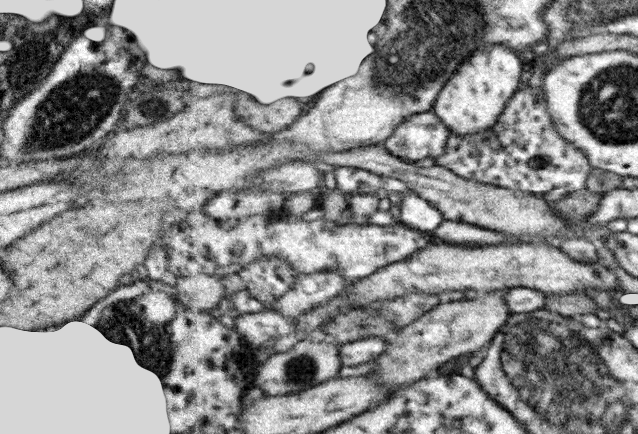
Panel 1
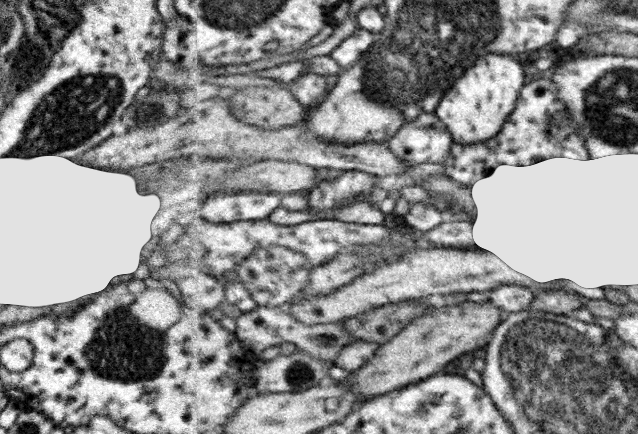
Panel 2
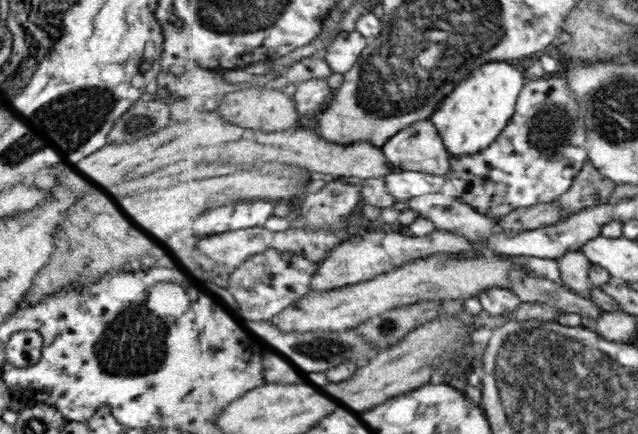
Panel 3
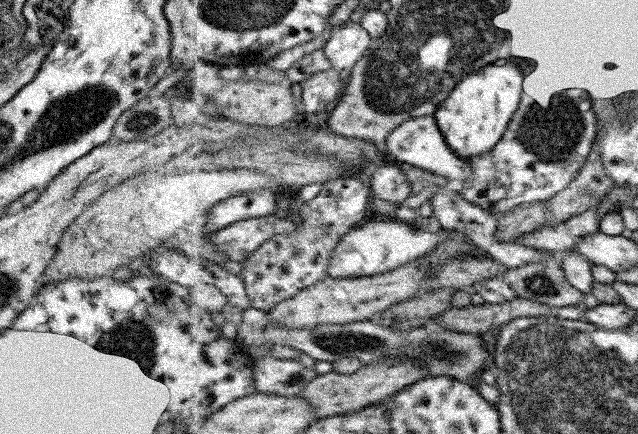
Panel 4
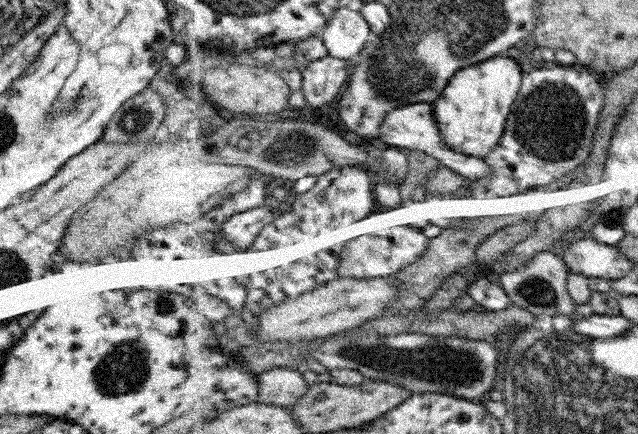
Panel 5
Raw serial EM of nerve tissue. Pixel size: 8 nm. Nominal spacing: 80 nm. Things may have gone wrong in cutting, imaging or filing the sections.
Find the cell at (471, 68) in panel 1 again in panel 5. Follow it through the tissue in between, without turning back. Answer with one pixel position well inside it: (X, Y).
(473, 113)

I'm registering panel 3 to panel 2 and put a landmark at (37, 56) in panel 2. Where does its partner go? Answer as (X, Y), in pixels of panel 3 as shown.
(25, 69)

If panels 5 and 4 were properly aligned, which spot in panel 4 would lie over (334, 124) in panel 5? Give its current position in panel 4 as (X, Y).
(336, 136)

